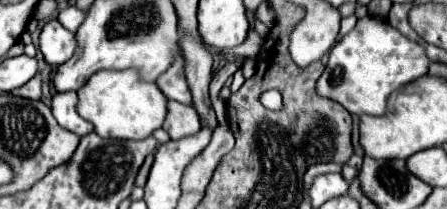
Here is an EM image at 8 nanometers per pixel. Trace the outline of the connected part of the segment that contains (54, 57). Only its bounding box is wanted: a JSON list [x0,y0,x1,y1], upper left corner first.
[39,19,77,65]

